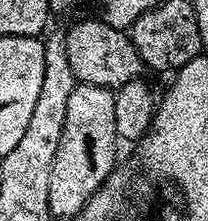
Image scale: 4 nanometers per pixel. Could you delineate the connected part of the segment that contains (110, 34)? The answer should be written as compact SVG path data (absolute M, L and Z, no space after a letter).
M99 17L84 18L69 28L63 35L66 44L66 60L70 60L70 72L74 72L77 83L115 88L135 82L141 77L142 63L131 37L125 31L101 22Z

